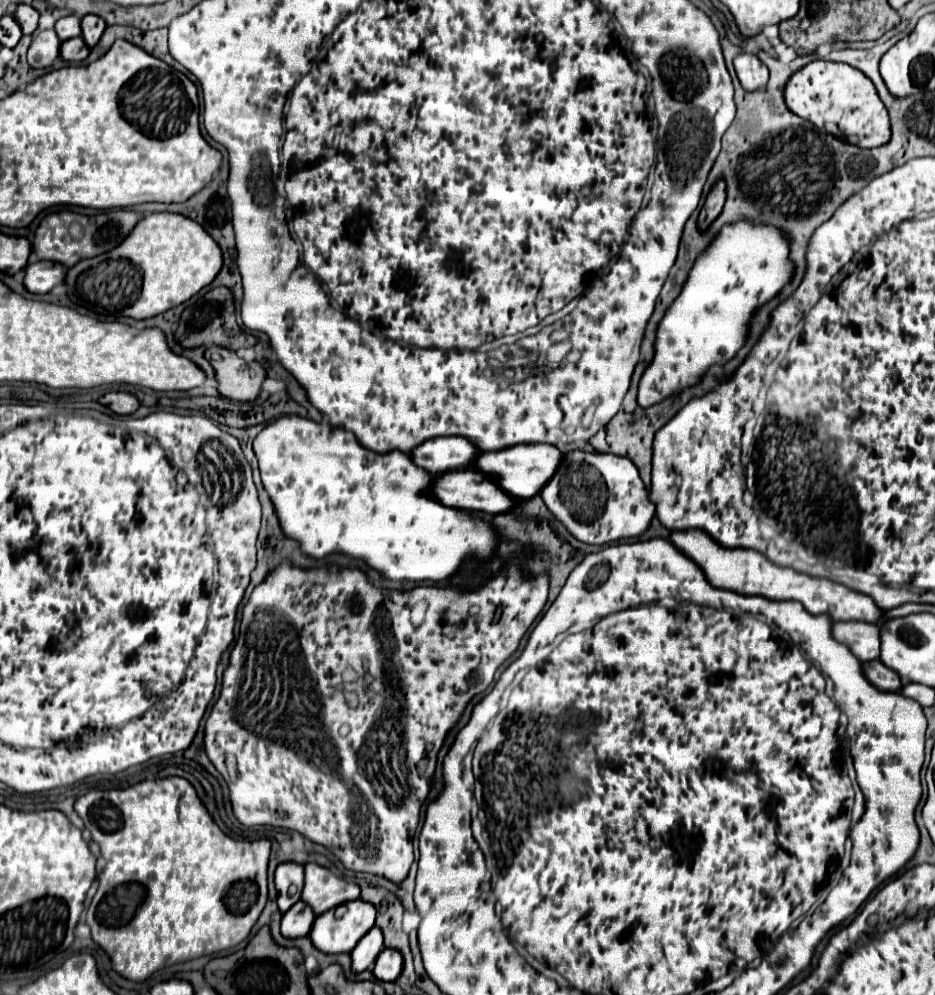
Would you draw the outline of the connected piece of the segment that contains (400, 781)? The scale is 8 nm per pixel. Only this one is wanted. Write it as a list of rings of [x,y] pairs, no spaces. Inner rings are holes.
[[[518,562],[508,564],[508,568],[502,568],[496,578],[486,582],[482,588],[476,588],[472,592],[460,592],[456,588],[416,588],[412,592],[392,592],[392,590],[380,590],[374,588],[366,574],[360,570],[298,570],[288,564],[278,566],[264,584],[256,586],[250,602],[244,606],[240,632],[234,644],[234,650],[230,654],[230,666],[224,672],[222,678],[222,690],[220,698],[212,706],[212,712],[204,726],[204,746],[212,762],[218,766],[224,766],[224,754],[234,754],[238,760],[238,778],[234,782],[228,782],[230,788],[230,800],[236,818],[244,826],[282,826],[292,828],[306,836],[312,842],[328,846],[334,856],[342,860],[342,864],[348,870],[354,872],[372,872],[382,874],[394,882],[400,882],[406,878],[412,862],[412,838],[414,830],[418,826],[420,818],[420,806],[426,800],[430,792],[430,782],[436,770],[436,756],[444,742],[444,736],[448,730],[458,722],[460,714],[464,712],[466,704],[476,696],[478,692],[484,692],[498,666],[512,656],[520,644],[520,638],[526,634],[534,618],[540,614],[544,602],[548,598],[548,574],[540,576],[526,576]],[[418,602],[426,602],[426,620],[418,626],[410,622],[410,612]],[[352,668],[358,674],[358,680],[344,682],[342,670]],[[348,694],[356,694],[356,704],[348,702]]]

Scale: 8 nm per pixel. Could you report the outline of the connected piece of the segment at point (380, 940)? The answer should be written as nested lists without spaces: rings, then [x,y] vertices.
[[[374,926],[352,950],[352,966],[356,972],[370,970],[378,958],[378,952],[384,950],[384,934],[378,926]]]

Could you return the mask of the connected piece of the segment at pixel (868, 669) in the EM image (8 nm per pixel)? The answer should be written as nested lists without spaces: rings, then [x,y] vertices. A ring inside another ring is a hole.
[[[880,660],[862,662],[862,670],[864,670],[864,676],[868,678],[868,682],[872,682],[878,690],[898,692],[902,688],[900,676],[896,676],[896,672],[892,672],[890,668],[886,668]]]

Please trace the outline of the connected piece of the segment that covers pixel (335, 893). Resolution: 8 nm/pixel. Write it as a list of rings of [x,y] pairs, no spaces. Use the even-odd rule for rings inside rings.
[[[310,862],[304,866],[304,870],[306,870],[306,882],[302,890],[302,900],[308,906],[312,906],[316,914],[322,914],[344,902],[360,898],[358,884],[338,878],[328,868]]]

